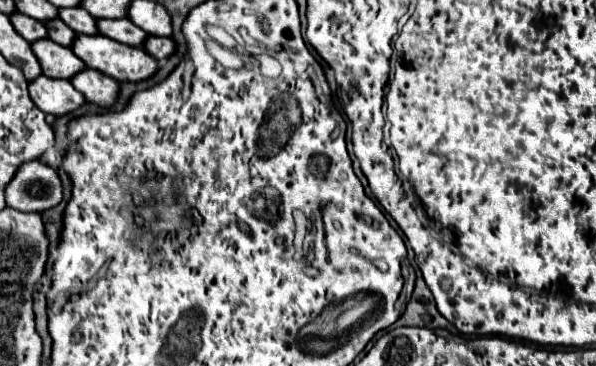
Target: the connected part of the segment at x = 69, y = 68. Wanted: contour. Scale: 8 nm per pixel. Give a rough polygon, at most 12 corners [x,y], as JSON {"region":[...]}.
{"region":[[33,43],[43,75],[71,79],[85,69],[69,47]]}

